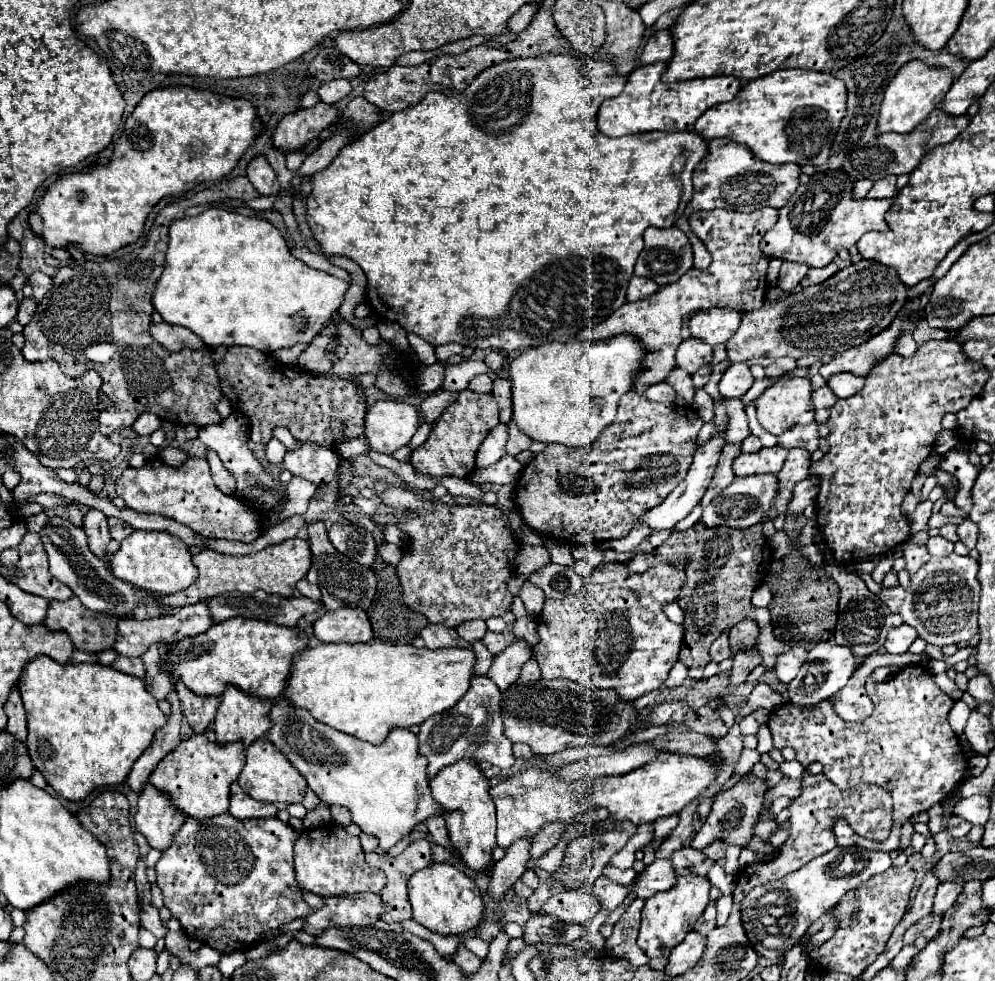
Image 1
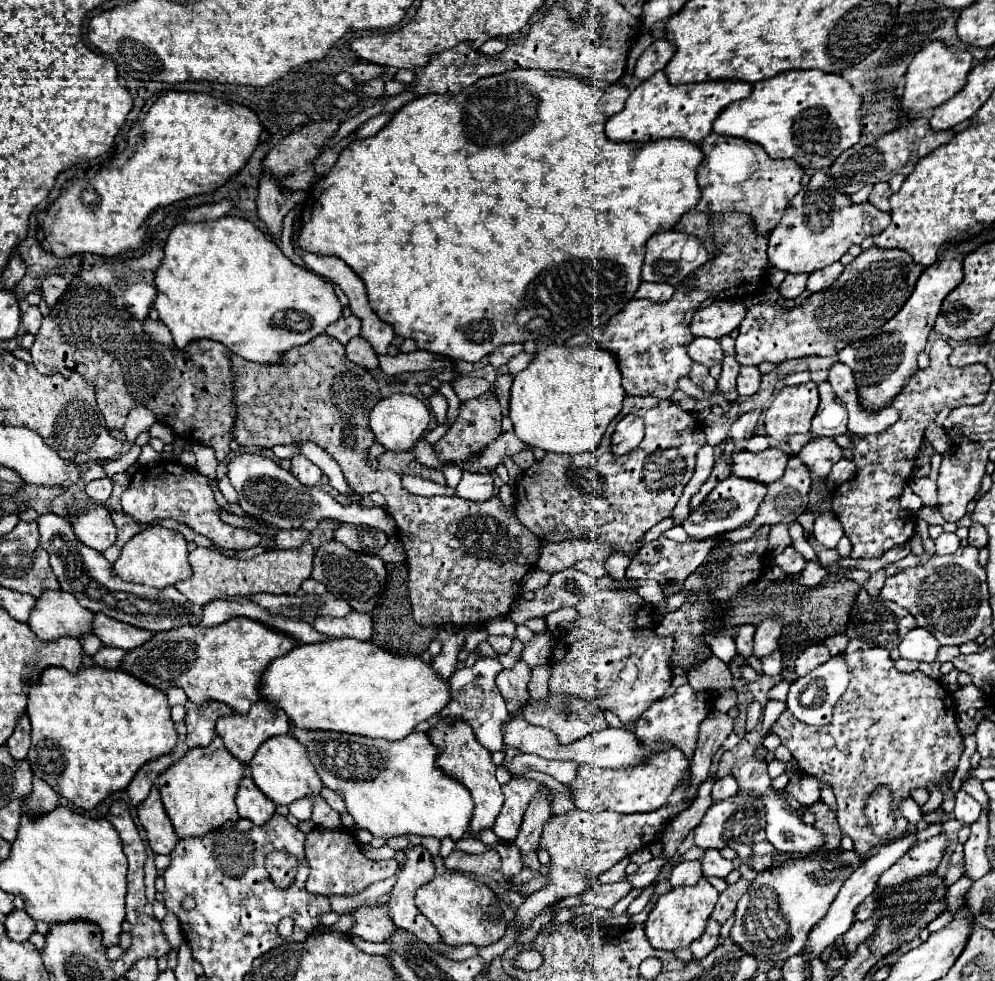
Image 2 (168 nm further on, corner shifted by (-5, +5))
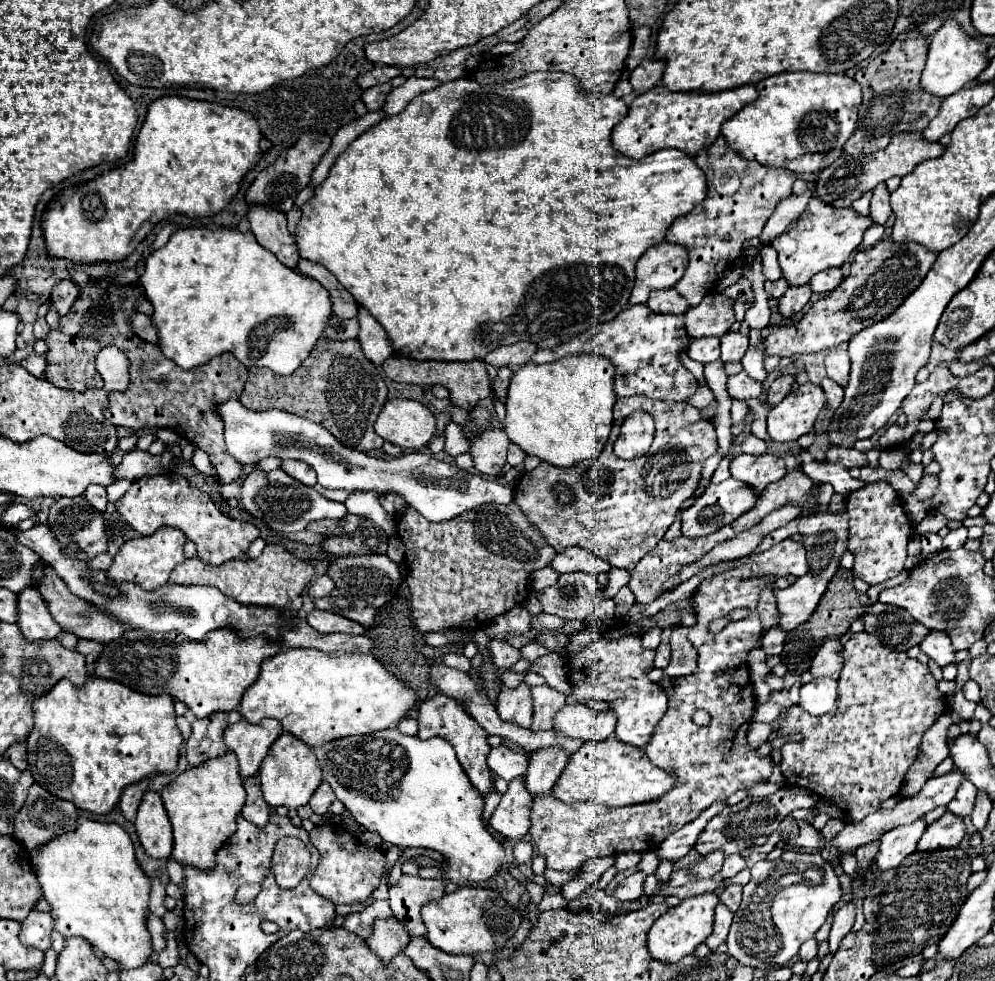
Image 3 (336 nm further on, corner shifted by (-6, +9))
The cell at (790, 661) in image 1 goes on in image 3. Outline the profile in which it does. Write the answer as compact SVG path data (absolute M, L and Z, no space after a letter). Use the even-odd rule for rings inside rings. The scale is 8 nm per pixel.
M826 639L812 661L812 667L810 667L812 677L836 677L844 665L842 651L844 647L840 639Z

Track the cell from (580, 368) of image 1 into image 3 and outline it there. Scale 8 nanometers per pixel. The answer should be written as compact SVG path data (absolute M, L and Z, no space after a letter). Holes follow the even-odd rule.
M570 355L554 363L522 365L508 387L504 431L526 455L534 455L554 467L572 467L582 459L596 459L604 449L612 429L614 407L614 365L608 359L594 355Z

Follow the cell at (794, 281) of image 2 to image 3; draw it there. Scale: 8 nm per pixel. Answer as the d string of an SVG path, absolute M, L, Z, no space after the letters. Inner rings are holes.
M808 285L806 287L788 287L788 291L780 299L782 317L790 319L792 315L800 313L810 303L810 297L812 297L812 291Z

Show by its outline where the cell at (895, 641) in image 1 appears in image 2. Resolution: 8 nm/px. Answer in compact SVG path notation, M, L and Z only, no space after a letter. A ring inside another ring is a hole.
M921 627L911 629L899 645L901 657L911 661L933 661L937 655L937 649L939 649L937 639L933 639L933 635L929 635L929 631Z

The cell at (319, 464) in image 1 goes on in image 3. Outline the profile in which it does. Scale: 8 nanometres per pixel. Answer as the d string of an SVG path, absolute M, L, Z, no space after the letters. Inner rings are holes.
M288 459L288 461L280 463L280 469L284 473L288 473L292 479L300 481L302 485L306 485L306 487L314 487L316 485L316 475L314 475L314 471L310 471L310 467L306 467L306 463L298 463L298 461Z

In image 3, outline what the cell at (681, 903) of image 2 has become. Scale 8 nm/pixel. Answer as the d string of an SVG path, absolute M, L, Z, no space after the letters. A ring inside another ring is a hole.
M702 893L698 897L684 899L678 907L668 909L660 919L654 921L648 931L648 953L652 959L662 963L678 963L682 957L692 955L700 943L708 939L714 925L714 907L718 905L718 897L714 893Z

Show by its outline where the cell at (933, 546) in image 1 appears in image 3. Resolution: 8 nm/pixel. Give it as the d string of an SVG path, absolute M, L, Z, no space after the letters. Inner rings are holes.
M966 527L954 529L954 531L950 531L950 533L946 535L946 539L944 539L944 549L960 549L960 547L964 547L966 539L968 539L968 529L966 529Z

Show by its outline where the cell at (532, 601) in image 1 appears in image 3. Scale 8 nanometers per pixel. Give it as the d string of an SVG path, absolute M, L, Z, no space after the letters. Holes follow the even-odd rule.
M546 567L546 569L540 569L540 571L534 571L534 575L530 575L530 585L532 589L540 591L544 587L550 587L558 581L558 573L552 569L552 567Z

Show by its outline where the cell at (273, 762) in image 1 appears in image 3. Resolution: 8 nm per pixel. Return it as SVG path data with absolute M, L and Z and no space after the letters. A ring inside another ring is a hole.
M282 733L274 741L270 755L266 755L266 759L262 761L260 779L262 779L264 799L270 807L298 809L300 805L306 805L310 801L310 797L314 795L314 791L318 789L318 785L322 781L322 771L320 771L318 759L314 757L310 747L306 747L304 743L298 743L298 739L294 739L292 735Z

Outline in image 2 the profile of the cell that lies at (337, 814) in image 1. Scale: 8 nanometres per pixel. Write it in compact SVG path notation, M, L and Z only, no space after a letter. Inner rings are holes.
M323 787L321 789L321 797L337 811L337 813L345 813L347 811L347 807L345 807L345 803L343 803L343 799L335 793L335 791L331 791L331 789L327 789L327 787Z

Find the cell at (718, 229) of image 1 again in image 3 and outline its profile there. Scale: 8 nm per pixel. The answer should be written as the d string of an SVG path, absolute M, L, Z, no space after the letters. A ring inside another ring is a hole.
M632 305L618 319L610 323L602 323L576 335L566 345L556 349L538 349L534 355L534 363L550 363L558 361L568 355L598 355L612 361L614 373L614 393L618 397L632 397L632 395L646 395L650 399L660 401L688 401L690 395L698 389L698 381L688 369L680 363L680 349L688 333L684 329L684 315L658 315L652 313L646 305Z

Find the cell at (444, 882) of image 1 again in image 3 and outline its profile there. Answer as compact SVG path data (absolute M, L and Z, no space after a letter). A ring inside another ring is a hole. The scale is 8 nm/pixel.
M460 887L454 893L444 895L438 903L428 903L422 907L422 919L428 929L426 939L430 945L450 955L498 951L522 923L520 913L508 905L498 891L480 887Z

